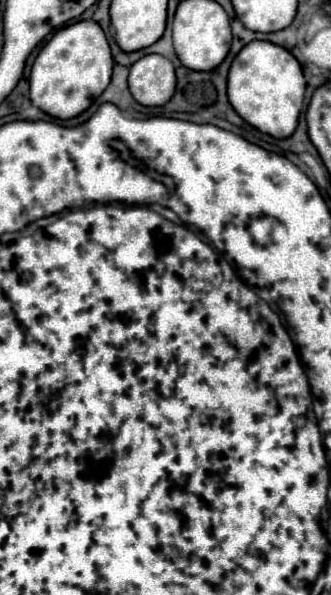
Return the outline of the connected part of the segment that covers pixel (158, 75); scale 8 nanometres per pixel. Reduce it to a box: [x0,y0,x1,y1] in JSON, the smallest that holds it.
[129,54,175,106]

